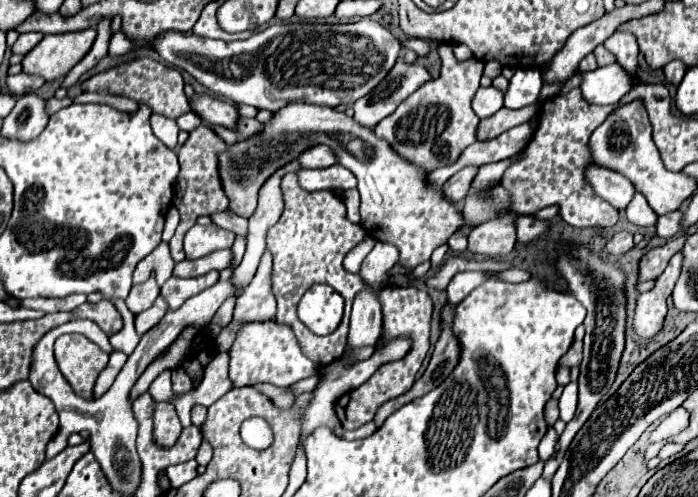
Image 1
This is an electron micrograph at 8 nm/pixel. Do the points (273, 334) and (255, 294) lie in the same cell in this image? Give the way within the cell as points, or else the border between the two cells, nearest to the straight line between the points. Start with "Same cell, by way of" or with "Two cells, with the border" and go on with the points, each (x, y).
Two cells, with the border (229, 350), (232, 348), (243, 326), (265, 323), (274, 319)

